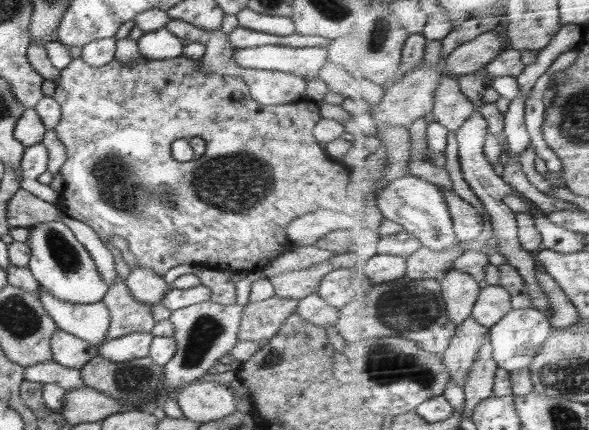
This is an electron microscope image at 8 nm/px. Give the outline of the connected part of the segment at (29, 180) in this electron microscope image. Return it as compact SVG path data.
M42 143L26 147L24 155L22 155L22 181L19 187L36 195L40 199L53 203L60 197L61 192L54 191L54 188L49 185L42 185L38 181L38 176L41 176L48 167L48 151Z

